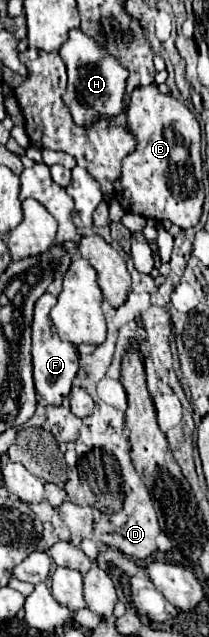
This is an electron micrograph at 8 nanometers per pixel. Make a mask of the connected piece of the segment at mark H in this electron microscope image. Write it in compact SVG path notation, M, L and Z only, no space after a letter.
M80 29L70 31L66 43L60 47L60 57L68 67L66 105L70 107L70 113L78 125L92 123L98 117L114 117L118 111L122 111L126 69L116 59L110 59L110 55L106 55L106 51L98 47L94 39L82 35Z

